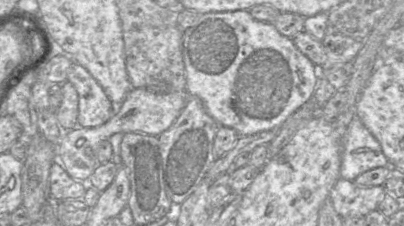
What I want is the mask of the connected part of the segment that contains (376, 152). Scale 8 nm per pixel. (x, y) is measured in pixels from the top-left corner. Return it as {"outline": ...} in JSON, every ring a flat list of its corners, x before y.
{"outline":[[356,115,342,139,340,177,354,181,360,174,388,166,388,159,378,140]]}

